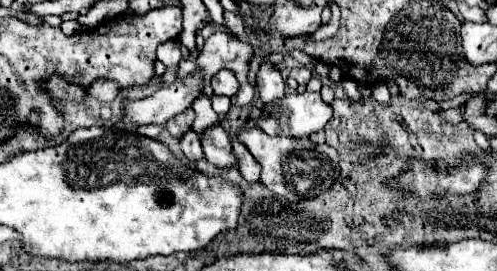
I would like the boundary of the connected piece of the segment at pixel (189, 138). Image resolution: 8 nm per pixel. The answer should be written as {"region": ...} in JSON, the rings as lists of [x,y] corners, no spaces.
{"region":[[[188,131],[188,133],[182,137],[180,149],[182,149],[182,153],[184,153],[184,157],[186,157],[188,161],[198,161],[198,159],[204,157],[202,145],[200,145],[200,137],[198,137],[194,131]]]}

